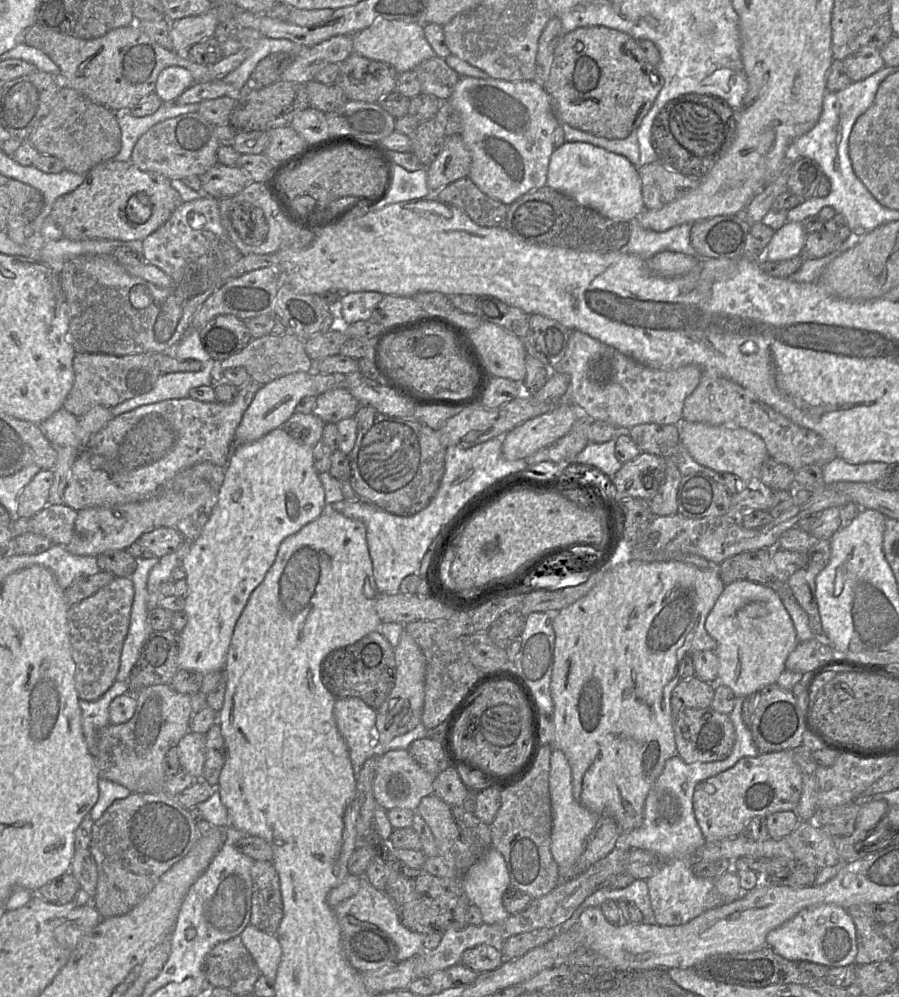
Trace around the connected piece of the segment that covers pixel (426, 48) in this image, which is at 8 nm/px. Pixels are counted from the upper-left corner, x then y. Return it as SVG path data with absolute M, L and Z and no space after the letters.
M381 19L352 35L353 52L371 60L387 63L400 74L414 70L422 62L436 56L425 38L424 25L399 20Z

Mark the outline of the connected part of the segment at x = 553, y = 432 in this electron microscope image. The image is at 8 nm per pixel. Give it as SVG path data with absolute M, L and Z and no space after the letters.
M568 400L554 411L539 415L518 425L503 438L502 454L505 459L525 459L566 435L580 412Z

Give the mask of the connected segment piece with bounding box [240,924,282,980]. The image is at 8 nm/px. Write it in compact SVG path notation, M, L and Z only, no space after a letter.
M249 924L240 937L252 955L261 975L275 980L282 956L281 945L276 935L262 932Z

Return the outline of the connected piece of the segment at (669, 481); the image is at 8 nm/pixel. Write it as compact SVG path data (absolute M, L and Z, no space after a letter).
M673 458L666 459L665 481L657 494L649 500L649 507L654 517L678 513L678 489L683 475Z

